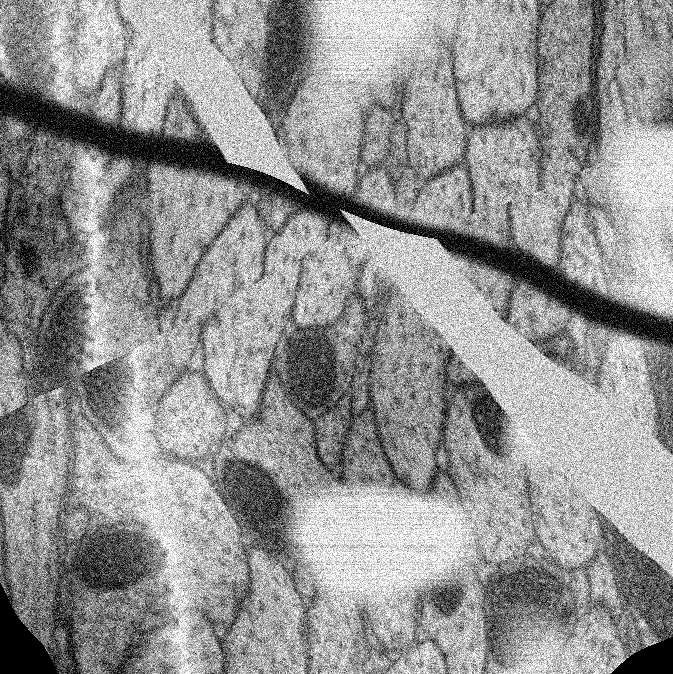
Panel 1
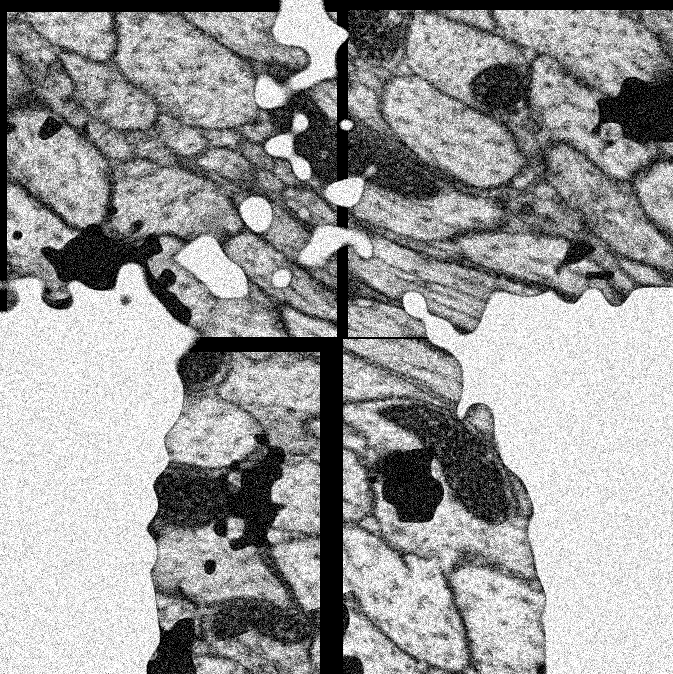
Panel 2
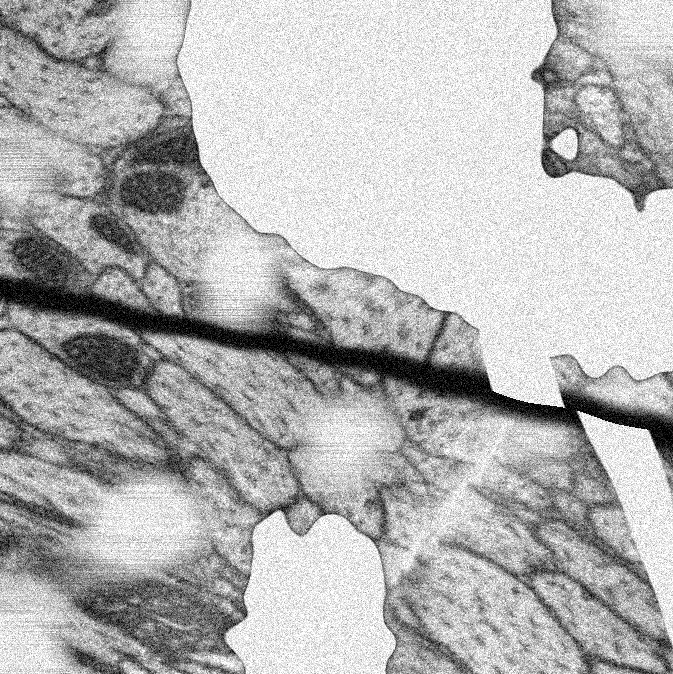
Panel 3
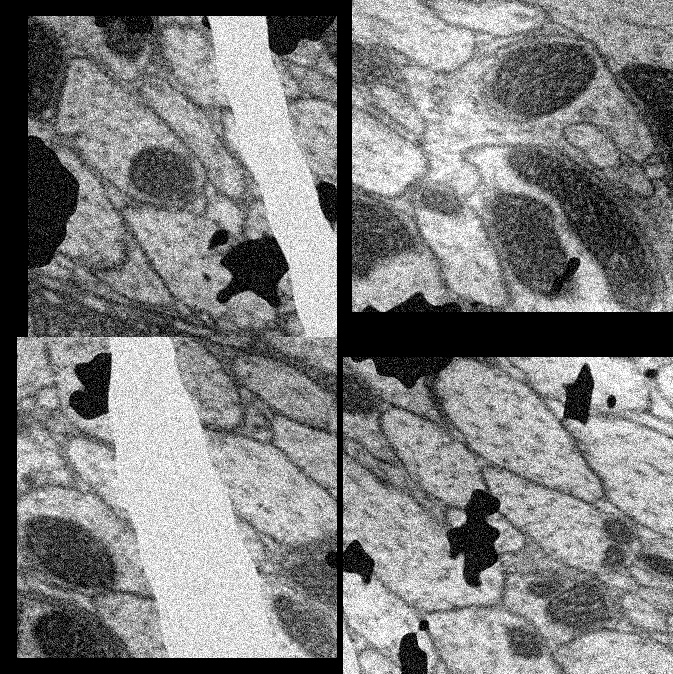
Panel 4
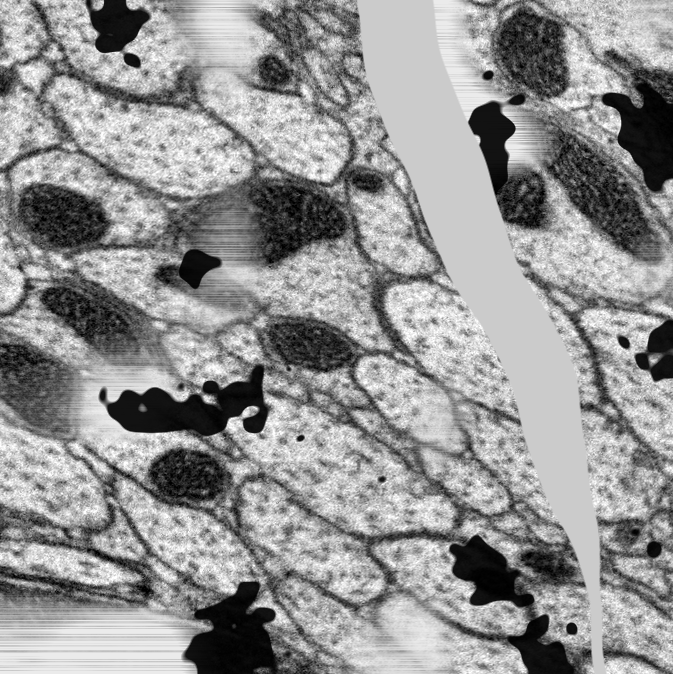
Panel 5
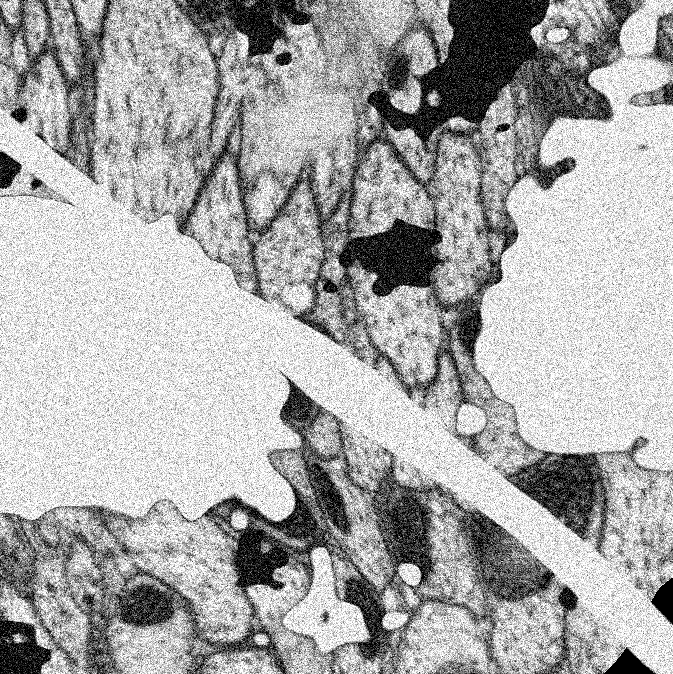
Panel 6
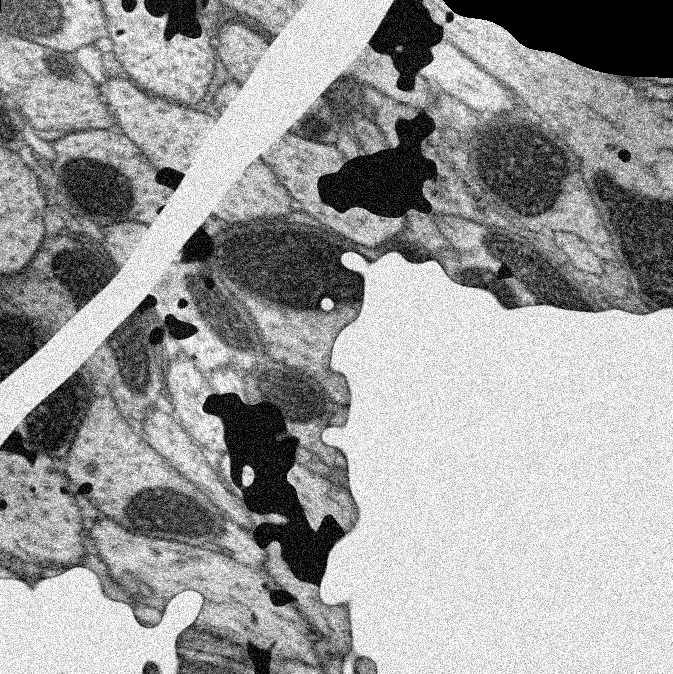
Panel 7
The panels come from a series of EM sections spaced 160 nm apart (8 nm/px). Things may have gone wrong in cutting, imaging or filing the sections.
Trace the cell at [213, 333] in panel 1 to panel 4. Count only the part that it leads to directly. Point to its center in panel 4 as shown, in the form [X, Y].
[507, 422]

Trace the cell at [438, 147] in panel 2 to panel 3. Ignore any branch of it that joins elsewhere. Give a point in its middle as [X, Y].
[68, 405]

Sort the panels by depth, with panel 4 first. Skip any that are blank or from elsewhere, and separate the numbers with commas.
4, 7, 5, 6, 3, 2, 1

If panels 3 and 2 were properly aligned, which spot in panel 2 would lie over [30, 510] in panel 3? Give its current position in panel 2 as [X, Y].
[457, 258]

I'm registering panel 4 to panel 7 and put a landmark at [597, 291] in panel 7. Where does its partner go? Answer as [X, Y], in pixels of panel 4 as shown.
[618, 186]

